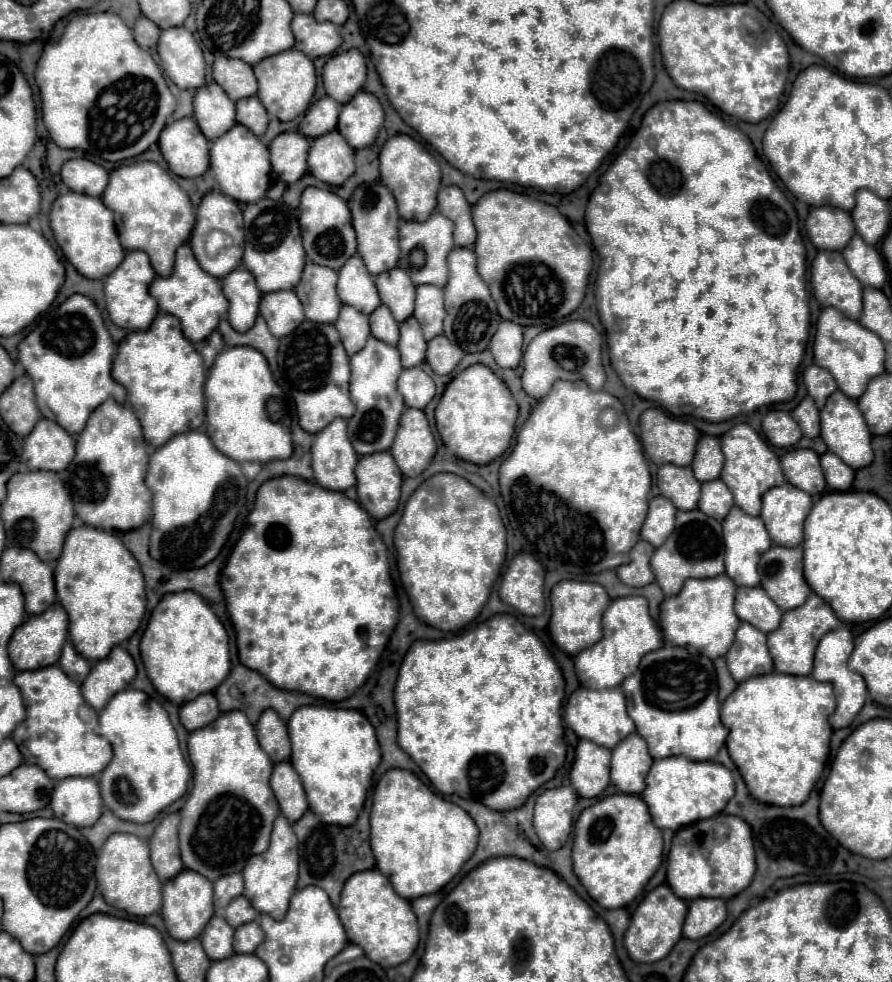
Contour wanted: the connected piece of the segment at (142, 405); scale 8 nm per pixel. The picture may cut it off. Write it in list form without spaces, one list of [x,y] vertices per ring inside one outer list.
[[[159,313],[149,329],[129,333],[117,347],[111,375],[117,383],[121,383],[127,389],[127,405],[139,417],[141,427],[143,427],[143,437],[153,447],[163,445],[163,441],[169,441],[175,433],[195,431],[205,421],[205,397],[203,397],[205,365],[203,365],[201,355],[183,337],[179,319],[173,315]]]

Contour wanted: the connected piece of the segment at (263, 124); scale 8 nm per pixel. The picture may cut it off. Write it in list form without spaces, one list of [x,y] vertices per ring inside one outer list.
[[[257,97],[237,101],[237,123],[251,129],[255,135],[263,135],[269,123],[269,115]]]

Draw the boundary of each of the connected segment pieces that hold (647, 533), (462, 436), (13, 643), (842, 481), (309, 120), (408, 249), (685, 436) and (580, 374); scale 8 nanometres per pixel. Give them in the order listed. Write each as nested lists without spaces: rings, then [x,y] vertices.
[[[653,497],[649,501],[649,515],[643,523],[641,539],[651,543],[653,547],[663,545],[663,541],[675,529],[675,511],[675,505],[671,505],[671,501],[667,501],[665,497]]]
[[[471,365],[461,371],[443,391],[435,409],[435,425],[441,441],[459,459],[487,465],[511,445],[517,421],[517,403],[507,385],[485,365]]]
[[[53,603],[47,611],[39,615],[31,615],[19,629],[15,629],[9,641],[9,659],[17,671],[41,669],[43,665],[55,665],[59,661],[59,653],[67,635],[67,613],[61,603]]]
[[[829,451],[823,453],[821,455],[821,467],[823,467],[829,489],[847,491],[851,487],[855,471],[847,463],[843,463],[839,457],[835,457],[835,453],[829,453]]]
[[[327,95],[321,97],[305,111],[305,115],[299,123],[299,133],[303,133],[309,139],[315,139],[315,137],[321,137],[323,133],[329,133],[331,129],[335,129],[339,109],[341,109],[341,105],[335,99],[331,99]]]
[[[433,213],[427,221],[401,221],[399,225],[399,247],[401,259],[399,267],[409,273],[415,285],[437,285],[445,287],[447,283],[447,255],[453,249],[453,225],[441,213]]]
[[[659,407],[643,411],[639,419],[641,443],[649,461],[655,465],[691,465],[699,431],[685,421],[667,415]]]
[[[565,321],[561,325],[541,331],[523,353],[523,391],[533,399],[543,399],[557,379],[585,381],[591,389],[599,391],[605,383],[605,371],[601,363],[601,335],[587,321]]]

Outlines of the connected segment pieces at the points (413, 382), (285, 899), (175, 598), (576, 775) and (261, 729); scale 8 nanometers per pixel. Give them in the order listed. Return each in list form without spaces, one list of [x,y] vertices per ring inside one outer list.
[[[421,367],[403,369],[397,381],[397,387],[405,399],[405,405],[415,409],[425,409],[425,405],[435,395],[435,383]]]
[[[279,815],[273,823],[273,833],[271,833],[271,845],[265,853],[255,855],[247,861],[243,869],[243,879],[245,879],[245,897],[255,905],[259,913],[267,913],[281,921],[287,913],[289,899],[295,891],[297,885],[297,865],[299,865],[299,855],[297,855],[297,837],[291,829],[291,823]]]
[[[179,591],[179,593],[167,593],[157,607],[153,609],[147,629],[141,637],[141,659],[147,671],[147,677],[151,679],[157,693],[167,697],[169,701],[183,705],[187,701],[193,701],[197,695],[211,693],[217,689],[217,685],[229,675],[229,637],[217,615],[211,611],[211,607],[203,601],[203,597],[195,591]]]
[[[581,739],[571,769],[571,787],[579,797],[597,797],[609,785],[611,749]]]
[[[265,709],[261,713],[255,729],[257,729],[259,745],[263,747],[263,751],[267,751],[267,755],[273,763],[289,759],[291,745],[289,745],[289,737],[287,737],[287,725],[273,709]]]

